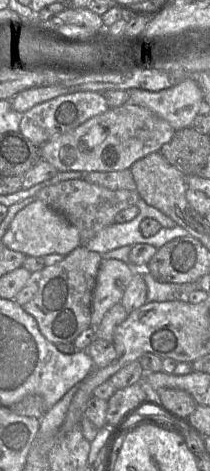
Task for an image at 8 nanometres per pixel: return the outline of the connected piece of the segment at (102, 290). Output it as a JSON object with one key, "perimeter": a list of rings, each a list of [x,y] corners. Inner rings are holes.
{"perimeter":[[[117,259],[102,261],[92,294],[91,327],[97,327],[105,313],[121,302],[135,270],[141,269]]]}

